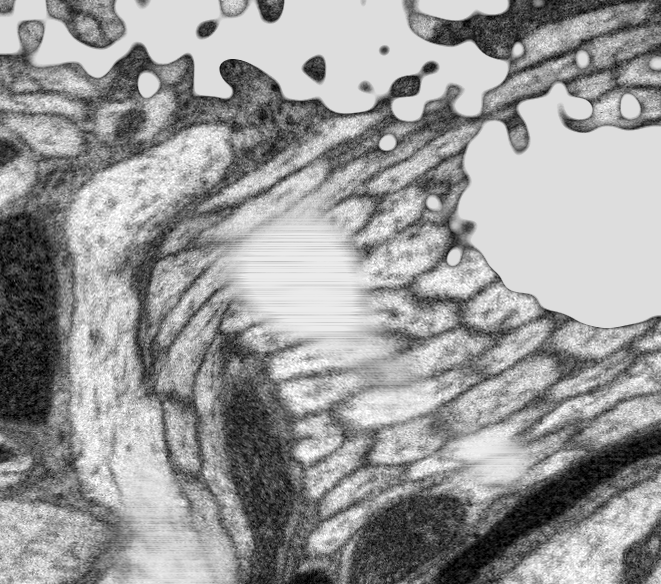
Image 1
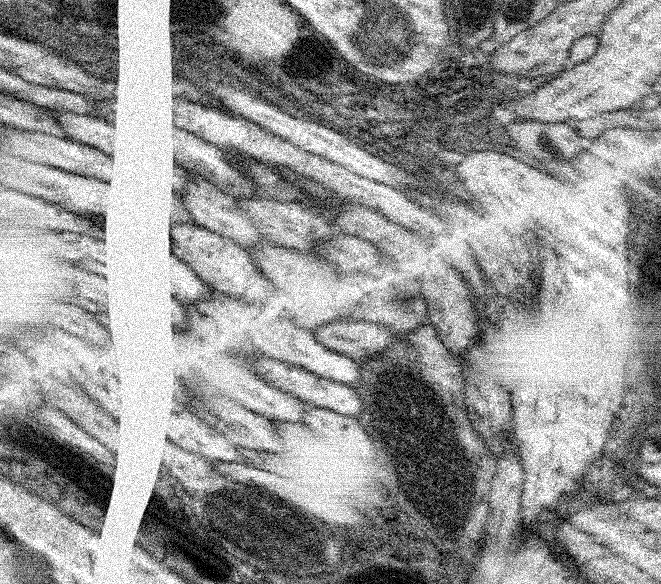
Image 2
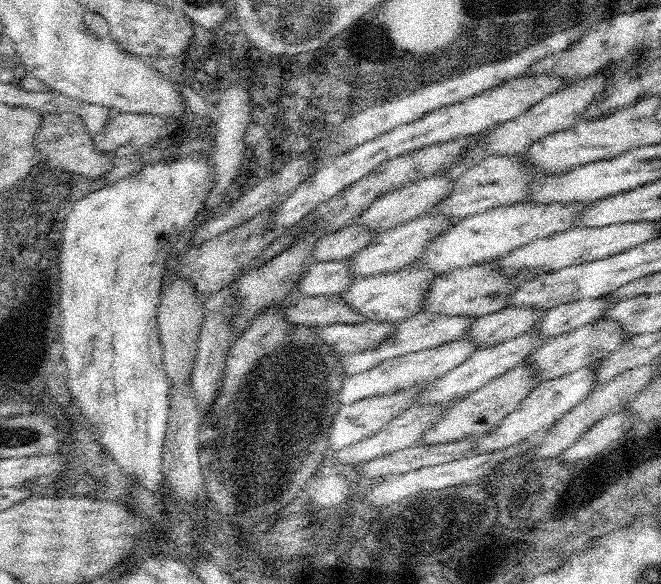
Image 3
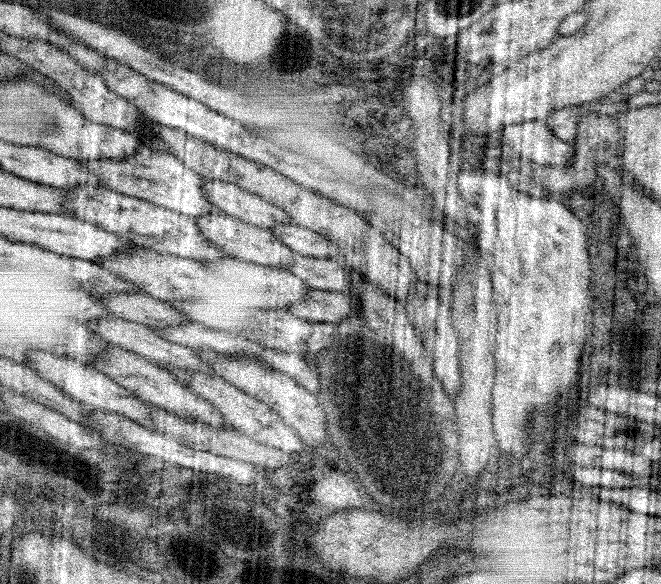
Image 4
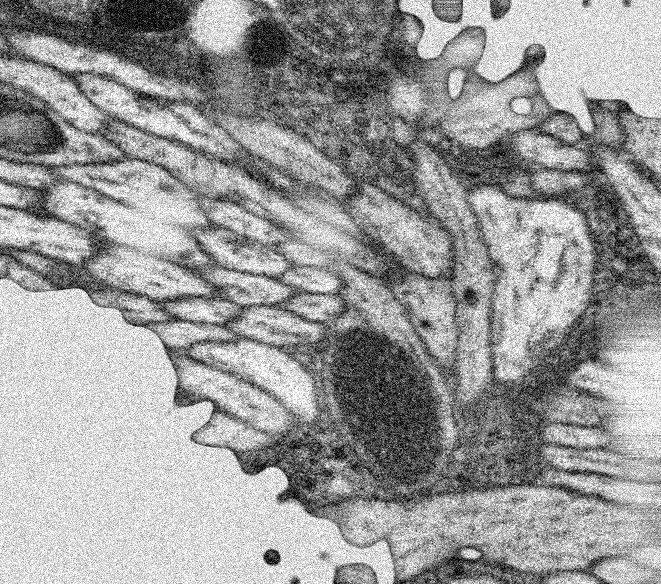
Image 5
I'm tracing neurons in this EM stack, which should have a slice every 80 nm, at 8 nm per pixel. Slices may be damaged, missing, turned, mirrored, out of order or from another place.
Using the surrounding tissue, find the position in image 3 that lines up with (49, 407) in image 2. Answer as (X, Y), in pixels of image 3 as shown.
(600, 427)

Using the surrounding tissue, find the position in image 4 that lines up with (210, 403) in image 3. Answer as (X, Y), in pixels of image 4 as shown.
(448, 411)

